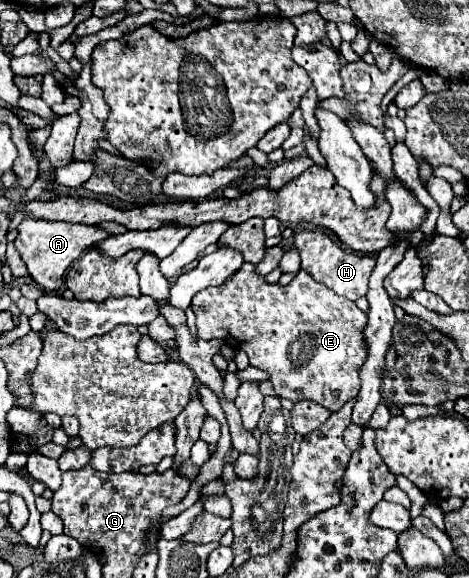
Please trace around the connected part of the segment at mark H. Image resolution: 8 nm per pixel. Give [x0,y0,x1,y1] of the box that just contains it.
[293,229,375,301]

